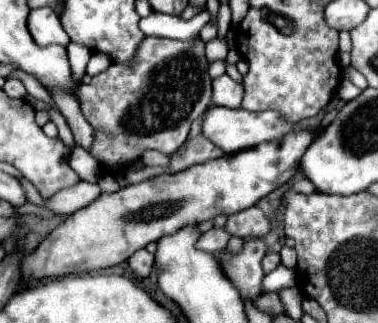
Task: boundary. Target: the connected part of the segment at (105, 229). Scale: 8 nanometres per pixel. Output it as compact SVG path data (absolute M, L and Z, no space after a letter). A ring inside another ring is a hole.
M291 133L291 137L283 137L279 145L259 145L259 149L247 149L243 153L225 155L215 161L207 161L203 165L195 165L183 173L175 175L157 175L137 185L129 185L119 189L117 193L101 193L93 203L75 213L67 215L51 233L45 237L33 251L29 251L21 261L21 287L27 287L29 281L49 279L49 277L65 277L73 273L87 273L105 267L113 267L125 263L135 251L143 249L151 241L159 241L165 235L175 233L179 227L189 223L209 221L217 215L233 215L247 207L253 207L261 197L271 193L273 189L285 185L297 171L299 159L303 157L307 145L313 141L313 133Z

